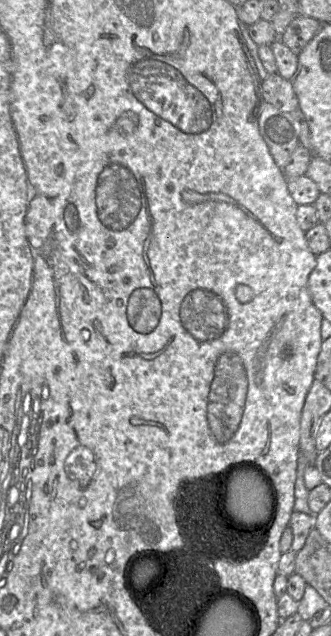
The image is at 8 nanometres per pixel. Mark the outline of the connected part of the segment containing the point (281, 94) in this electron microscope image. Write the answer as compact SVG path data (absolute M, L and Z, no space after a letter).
M279 73L269 74L262 82L263 99L283 112L293 112L299 107L292 81L284 79Z

